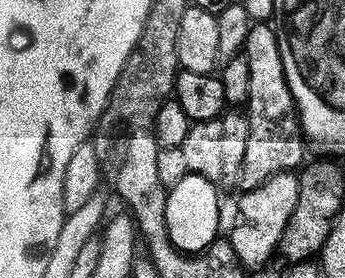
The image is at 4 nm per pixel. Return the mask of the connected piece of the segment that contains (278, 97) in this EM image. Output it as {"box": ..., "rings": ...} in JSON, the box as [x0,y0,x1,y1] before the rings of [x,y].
{"box":[237,23,307,190],"rings":[[[266,23],[251,24],[244,46],[251,78],[248,81],[248,108],[245,110],[248,147],[244,147],[244,163],[237,179],[243,190],[259,189],[274,174],[297,170],[307,156],[302,123],[298,120],[294,96],[286,82],[282,56],[278,54],[278,39],[270,27]]]}

